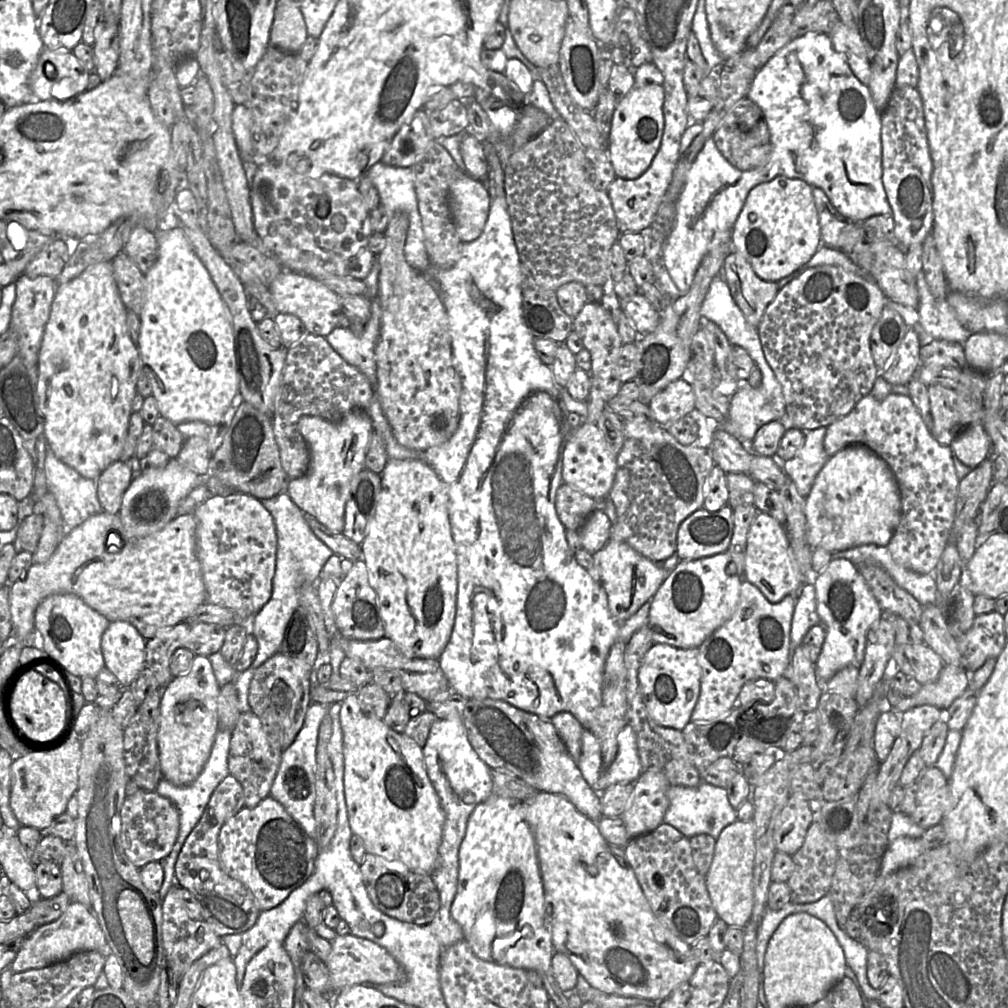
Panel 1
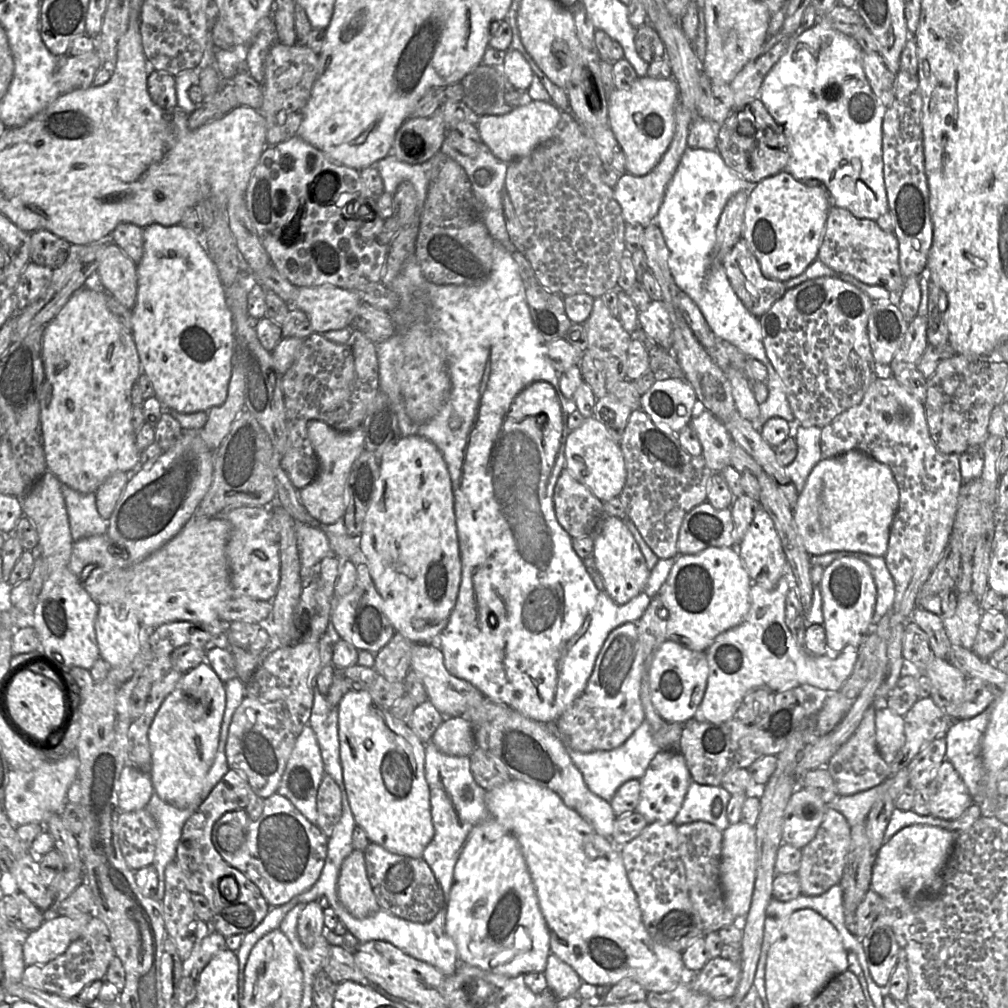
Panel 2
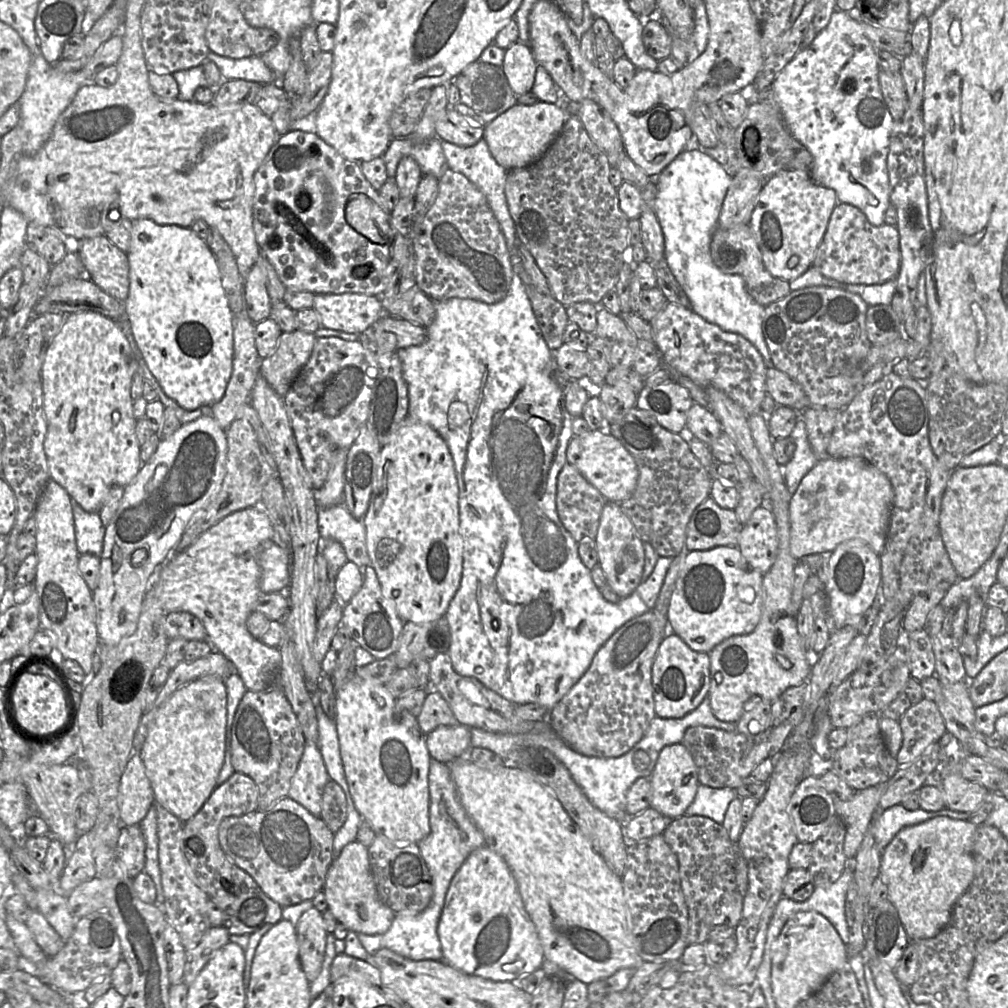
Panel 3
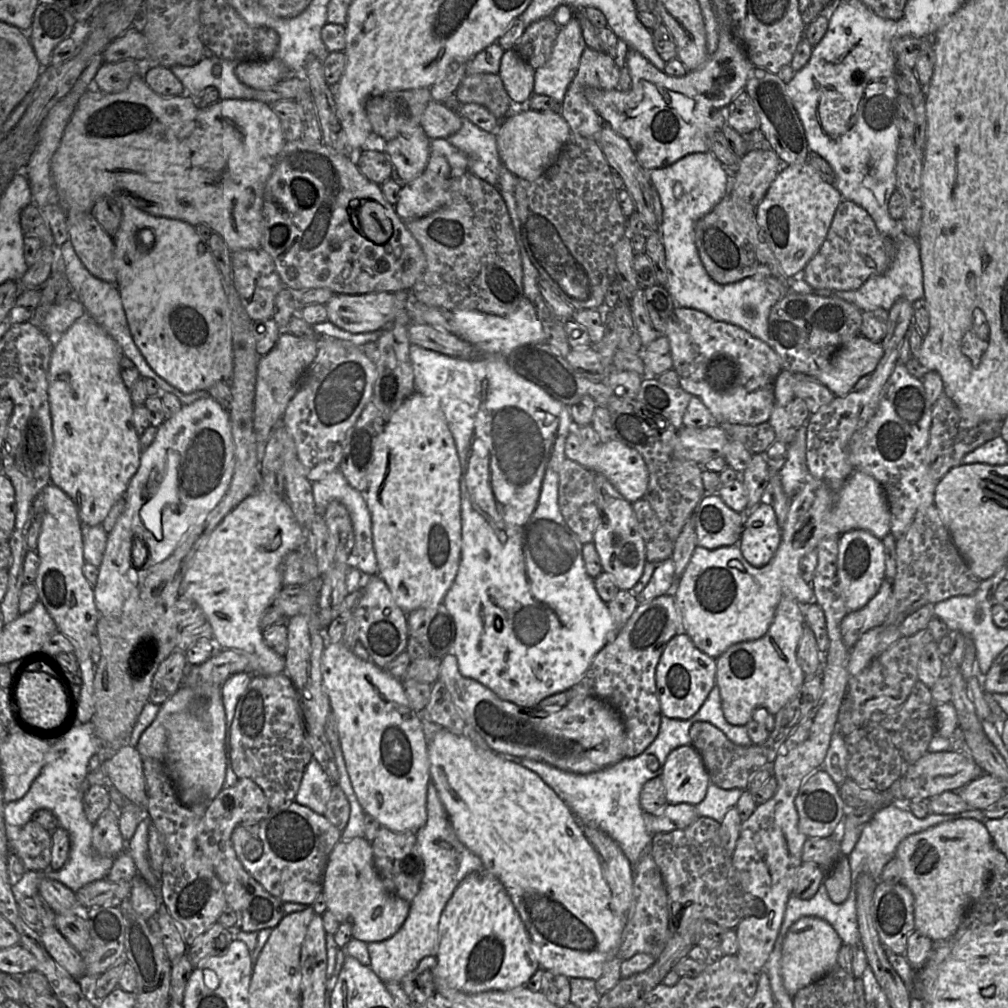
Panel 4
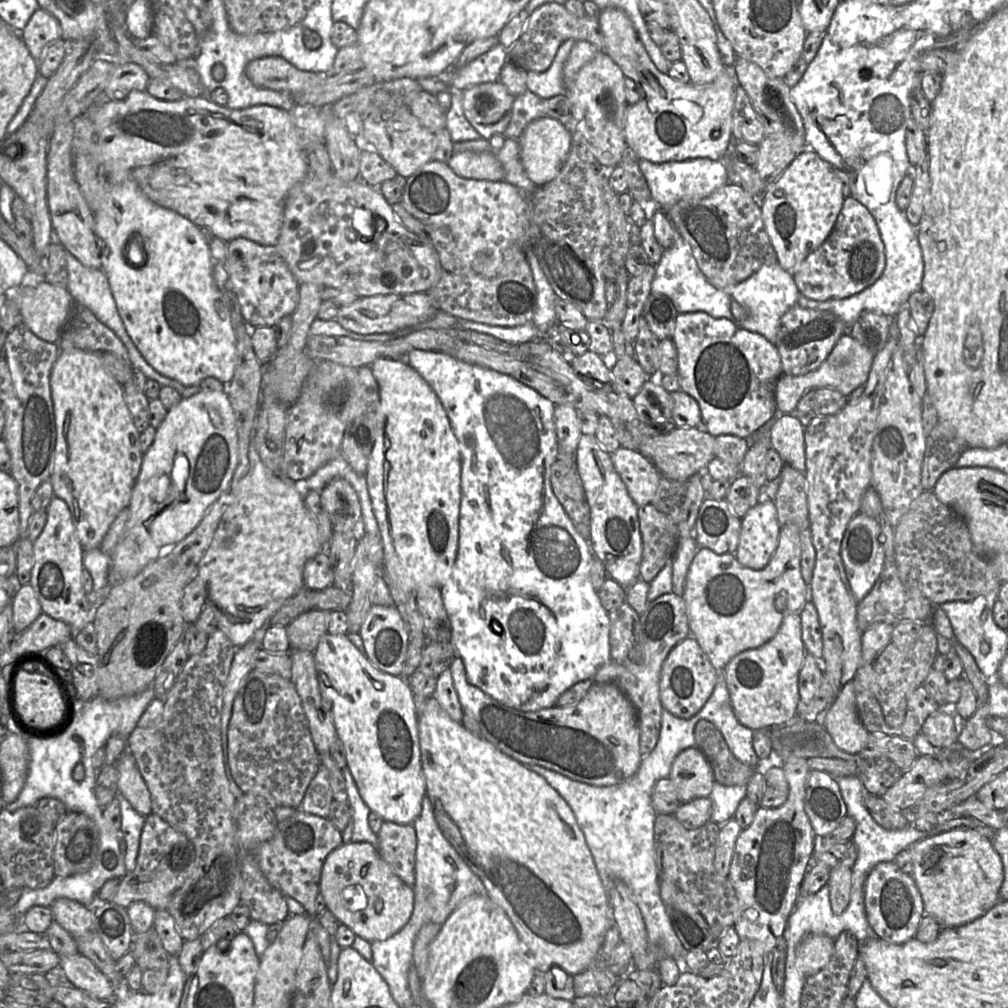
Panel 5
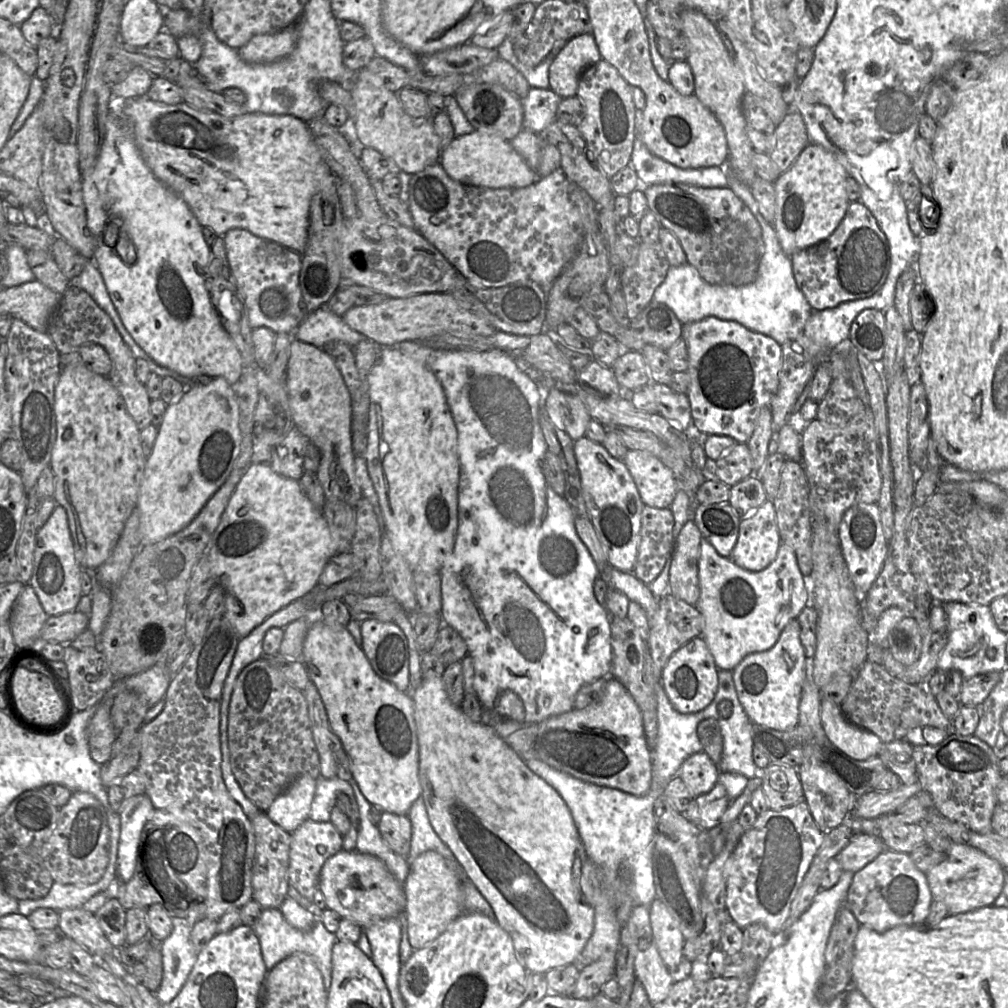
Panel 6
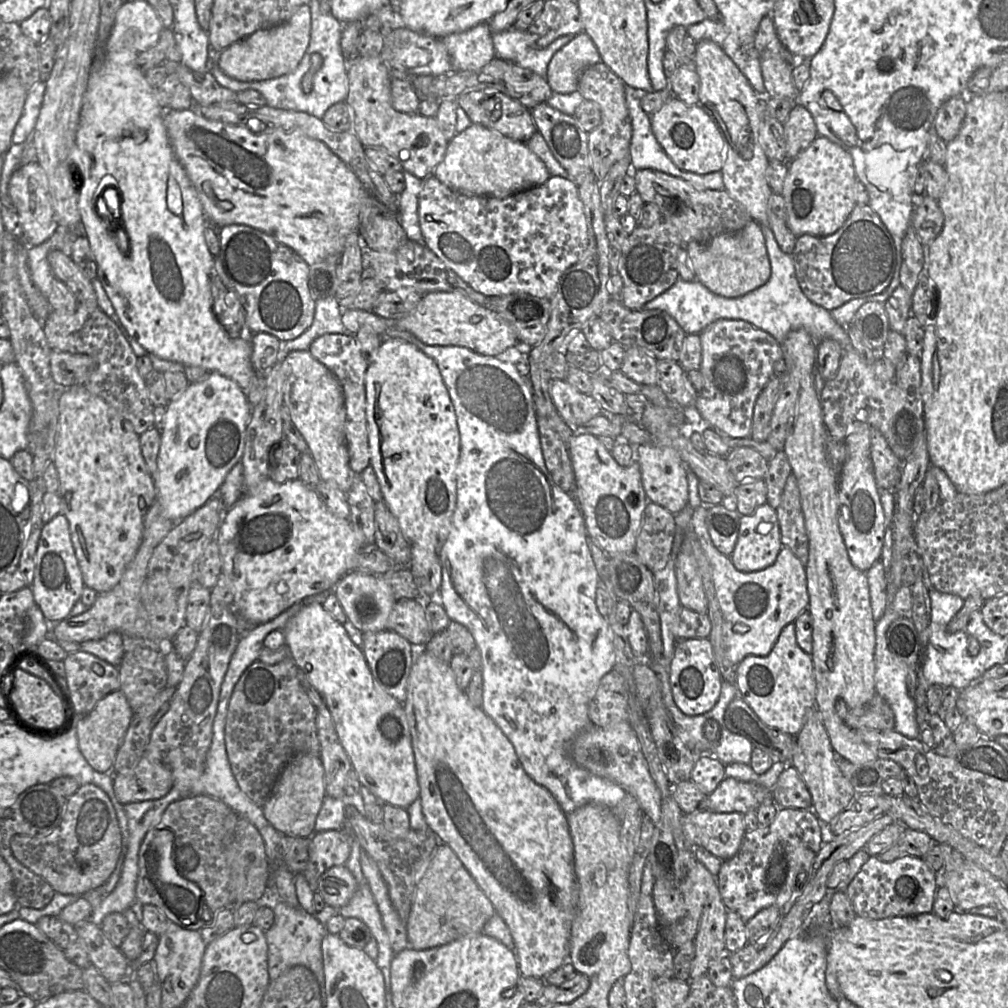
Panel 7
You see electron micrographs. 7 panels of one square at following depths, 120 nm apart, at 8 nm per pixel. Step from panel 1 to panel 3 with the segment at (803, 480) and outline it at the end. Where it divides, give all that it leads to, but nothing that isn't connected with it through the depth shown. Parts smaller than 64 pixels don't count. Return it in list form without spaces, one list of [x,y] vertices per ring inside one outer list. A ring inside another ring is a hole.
[[[803,418],[798,419],[790,437],[796,448],[792,459],[782,466],[782,472],[788,492],[793,496],[803,477],[816,465],[819,459],[815,456],[809,443]]]

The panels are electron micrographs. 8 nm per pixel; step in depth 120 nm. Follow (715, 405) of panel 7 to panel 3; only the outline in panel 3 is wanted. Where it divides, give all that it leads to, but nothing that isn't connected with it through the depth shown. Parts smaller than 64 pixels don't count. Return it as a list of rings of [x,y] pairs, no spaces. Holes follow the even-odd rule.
[[[668,302],[665,308],[650,321],[650,325],[652,339],[660,350],[662,362],[703,388],[712,385],[722,390],[739,404],[748,416],[762,413],[761,404],[767,395],[767,366],[757,348],[750,341],[740,334],[725,331],[706,321],[692,309],[671,302]]]

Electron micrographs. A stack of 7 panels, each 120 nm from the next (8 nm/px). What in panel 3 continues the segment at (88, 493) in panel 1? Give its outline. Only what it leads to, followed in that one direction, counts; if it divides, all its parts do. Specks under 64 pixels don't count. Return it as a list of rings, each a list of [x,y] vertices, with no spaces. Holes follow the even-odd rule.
[[[71,498],[74,518],[76,546],[79,554],[101,557],[106,532],[99,513],[86,512]]]

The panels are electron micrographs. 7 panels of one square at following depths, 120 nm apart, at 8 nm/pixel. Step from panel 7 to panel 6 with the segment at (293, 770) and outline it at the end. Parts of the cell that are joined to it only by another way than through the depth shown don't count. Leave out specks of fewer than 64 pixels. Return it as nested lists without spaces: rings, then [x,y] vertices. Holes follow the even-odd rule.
[[[305,774],[296,778],[266,811],[267,817],[292,833],[309,818],[317,780]]]

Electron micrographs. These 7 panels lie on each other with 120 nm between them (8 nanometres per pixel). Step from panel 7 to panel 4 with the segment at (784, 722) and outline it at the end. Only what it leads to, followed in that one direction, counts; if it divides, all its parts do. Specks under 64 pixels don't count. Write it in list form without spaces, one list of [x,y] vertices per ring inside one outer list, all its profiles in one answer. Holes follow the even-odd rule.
[[[784,593],[767,633],[760,639],[732,645],[716,659],[716,685],[720,690],[725,719],[734,726],[746,726],[759,707],[776,715],[801,690],[806,676],[798,662],[798,648],[805,624],[804,609],[791,593]]]

